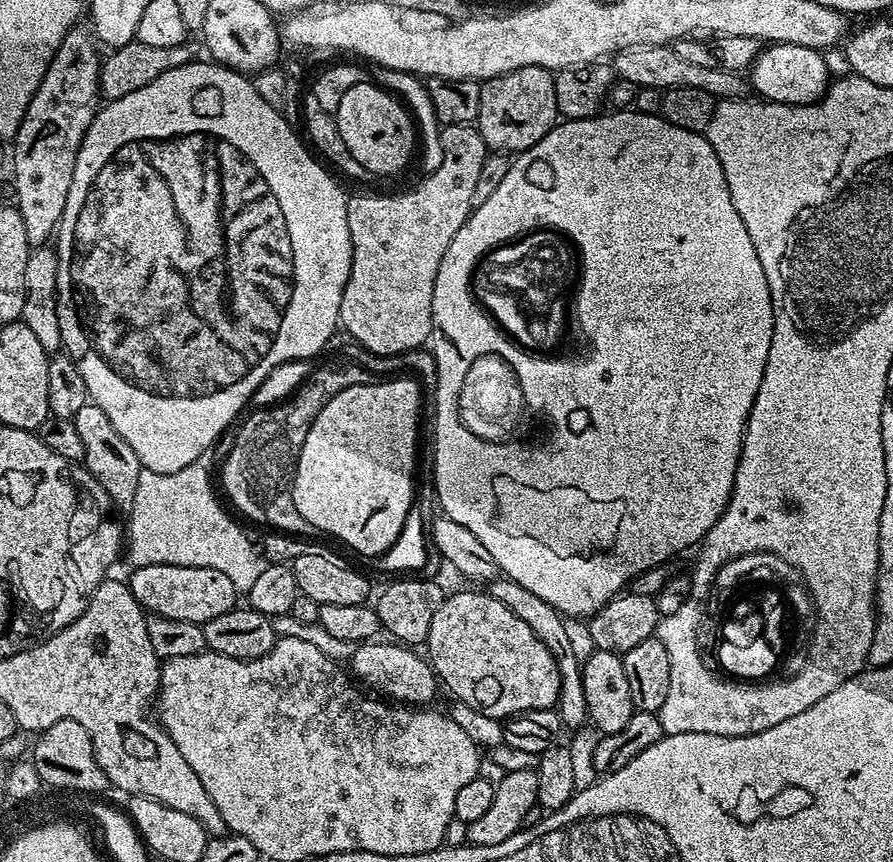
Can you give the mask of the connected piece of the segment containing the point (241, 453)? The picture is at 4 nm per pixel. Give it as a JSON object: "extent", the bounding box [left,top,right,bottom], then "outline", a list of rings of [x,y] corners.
{"extent":[220,363,373,522],"outline":[[[341,363],[333,368],[320,368],[317,372],[310,373],[308,381],[289,400],[284,400],[273,408],[260,408],[252,413],[249,411],[239,421],[240,429],[228,448],[228,457],[224,460],[220,476],[224,479],[224,492],[232,499],[233,506],[238,511],[245,512],[250,519],[265,522],[270,504],[292,497],[296,463],[306,442],[306,434],[310,434],[310,426],[324,407],[350,386],[373,383],[373,373],[362,365]]]}

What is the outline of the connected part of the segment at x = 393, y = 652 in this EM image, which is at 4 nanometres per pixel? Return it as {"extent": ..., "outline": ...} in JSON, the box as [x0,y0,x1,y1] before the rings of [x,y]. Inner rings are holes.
{"extent":[351,642,438,706],"outline":[[[365,642],[355,649],[352,656],[351,671],[356,671],[355,679],[361,685],[369,684],[381,697],[404,706],[428,706],[436,696],[438,677],[431,663],[419,651],[399,642]]]}

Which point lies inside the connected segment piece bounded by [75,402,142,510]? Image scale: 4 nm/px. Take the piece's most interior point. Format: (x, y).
(107, 456)

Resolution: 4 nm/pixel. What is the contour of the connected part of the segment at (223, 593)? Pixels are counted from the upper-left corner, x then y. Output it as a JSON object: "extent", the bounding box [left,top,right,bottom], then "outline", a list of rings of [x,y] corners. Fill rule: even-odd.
{"extent":[130,564,238,626],"outline":[[[159,564],[136,568],[133,573],[130,587],[134,598],[141,608],[158,616],[178,618],[202,626],[210,618],[218,618],[218,614],[226,614],[238,604],[234,582],[230,582],[222,570]]]}

